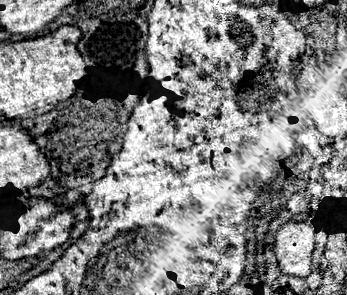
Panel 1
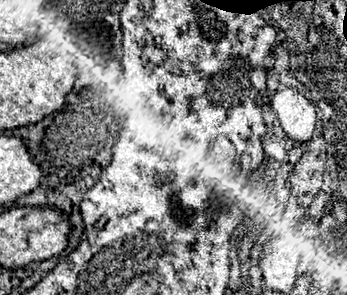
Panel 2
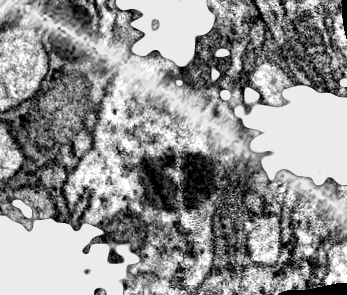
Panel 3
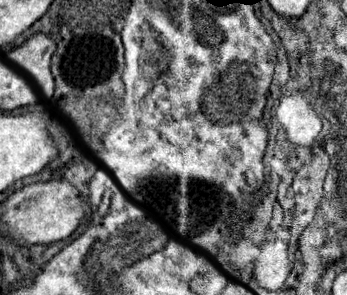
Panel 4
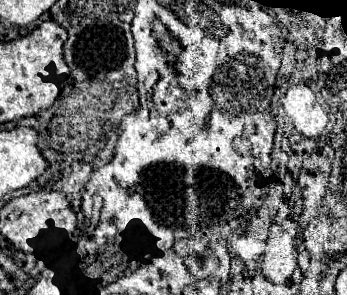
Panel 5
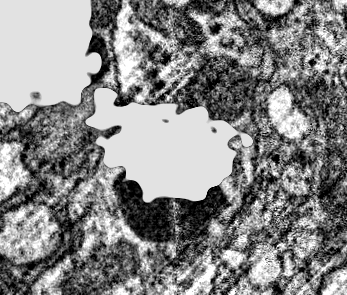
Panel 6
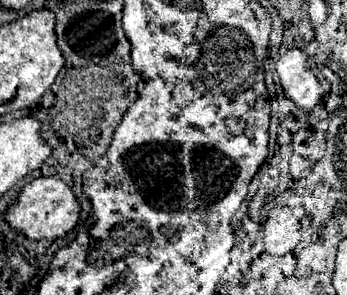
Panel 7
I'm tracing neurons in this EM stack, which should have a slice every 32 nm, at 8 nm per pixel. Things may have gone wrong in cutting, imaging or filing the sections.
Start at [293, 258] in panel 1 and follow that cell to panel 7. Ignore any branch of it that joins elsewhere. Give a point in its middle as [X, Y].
[282, 231]

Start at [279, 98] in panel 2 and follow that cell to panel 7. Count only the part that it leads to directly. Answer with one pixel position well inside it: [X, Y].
[299, 84]

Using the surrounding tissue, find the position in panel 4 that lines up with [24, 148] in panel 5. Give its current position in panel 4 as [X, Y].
[38, 133]

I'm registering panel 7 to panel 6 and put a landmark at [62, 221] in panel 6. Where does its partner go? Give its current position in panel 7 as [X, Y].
[77, 197]

